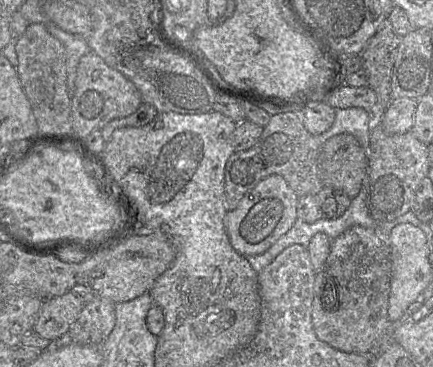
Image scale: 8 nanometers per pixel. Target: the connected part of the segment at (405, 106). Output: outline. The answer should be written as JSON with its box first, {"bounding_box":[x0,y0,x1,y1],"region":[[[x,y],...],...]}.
{"bounding_box":[381,98,417,135],"region":[[[399,98],[391,100],[381,118],[381,128],[389,135],[412,130],[417,100]]]}

